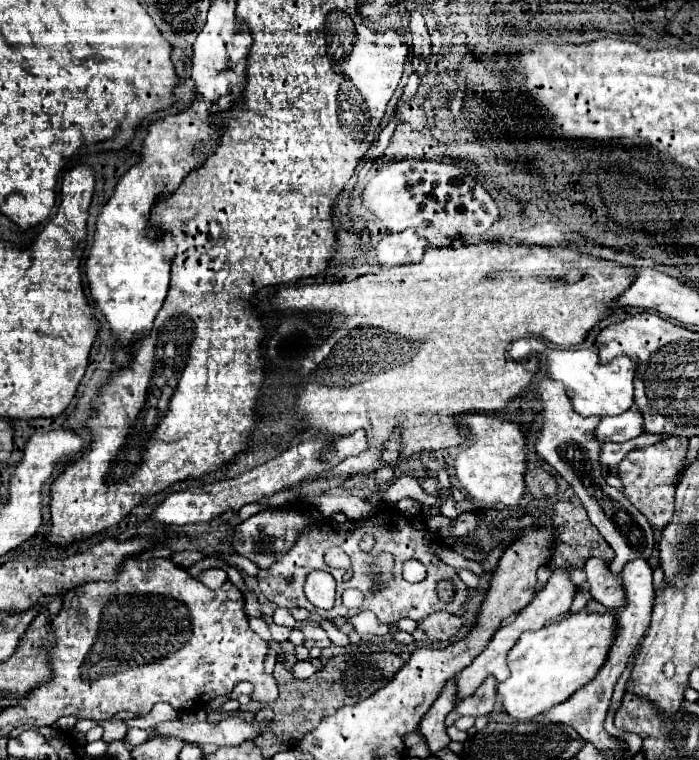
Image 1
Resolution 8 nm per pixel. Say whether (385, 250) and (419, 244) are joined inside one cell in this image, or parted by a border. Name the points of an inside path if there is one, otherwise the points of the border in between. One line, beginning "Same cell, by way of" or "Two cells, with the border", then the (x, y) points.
Same cell, by way of (410, 241)

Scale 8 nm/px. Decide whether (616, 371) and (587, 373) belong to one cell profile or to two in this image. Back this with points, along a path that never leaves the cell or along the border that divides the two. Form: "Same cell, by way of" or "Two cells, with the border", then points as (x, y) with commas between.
Same cell, by way of (612, 367), (596, 386)

